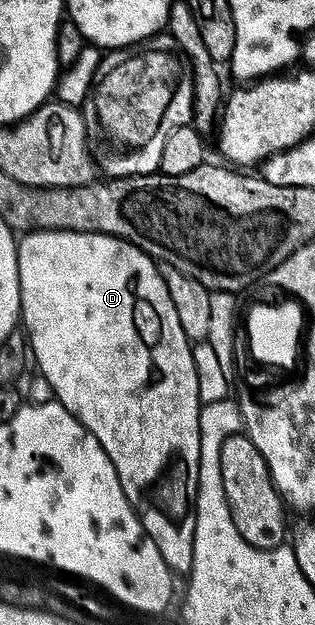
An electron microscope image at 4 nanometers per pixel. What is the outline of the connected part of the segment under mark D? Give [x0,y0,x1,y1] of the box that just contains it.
[18,232,201,574]

